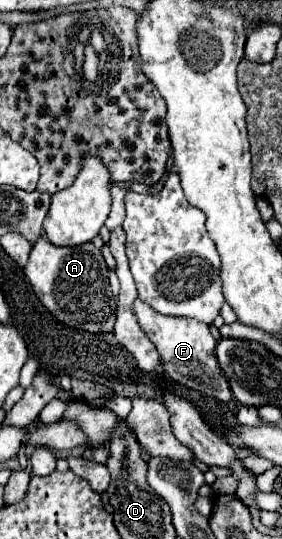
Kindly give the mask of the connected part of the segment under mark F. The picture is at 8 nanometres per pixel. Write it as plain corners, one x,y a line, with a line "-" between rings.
135,299
133,315
135,315
137,323
141,325
141,329
147,333
147,337
157,347
157,351
161,355
161,367
163,367
163,371
167,371
167,375
173,381
177,381
177,383
181,383
189,389
197,389
197,391
201,391
205,395
211,395
211,397
215,397
219,401
225,401
225,403
233,399
229,383
227,383
223,371
219,369
217,357
215,357
217,341
209,333
207,325
203,325
195,319
161,315
161,313
153,311
141,299

